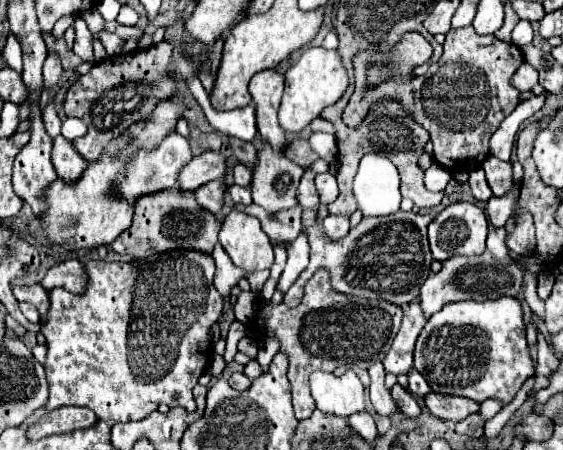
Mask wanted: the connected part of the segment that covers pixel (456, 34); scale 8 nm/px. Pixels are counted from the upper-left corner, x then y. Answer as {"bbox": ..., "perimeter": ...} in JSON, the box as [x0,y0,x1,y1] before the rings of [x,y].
{"bbox":[404,25,522,171],"perimeter":[[[472,25],[450,29],[446,33],[442,57],[438,59],[438,63],[430,65],[424,81],[420,77],[416,79],[416,85],[410,85],[416,87],[414,93],[408,93],[404,97],[406,113],[412,115],[412,119],[430,133],[430,139],[434,143],[432,157],[438,165],[456,171],[464,171],[468,167],[468,171],[472,171],[484,163],[484,159],[490,155],[490,135],[500,127],[504,117],[508,117],[518,105],[520,91],[516,91],[510,85],[510,77],[522,65],[522,61],[522,51],[514,43],[504,43],[494,35],[478,35]]]}

